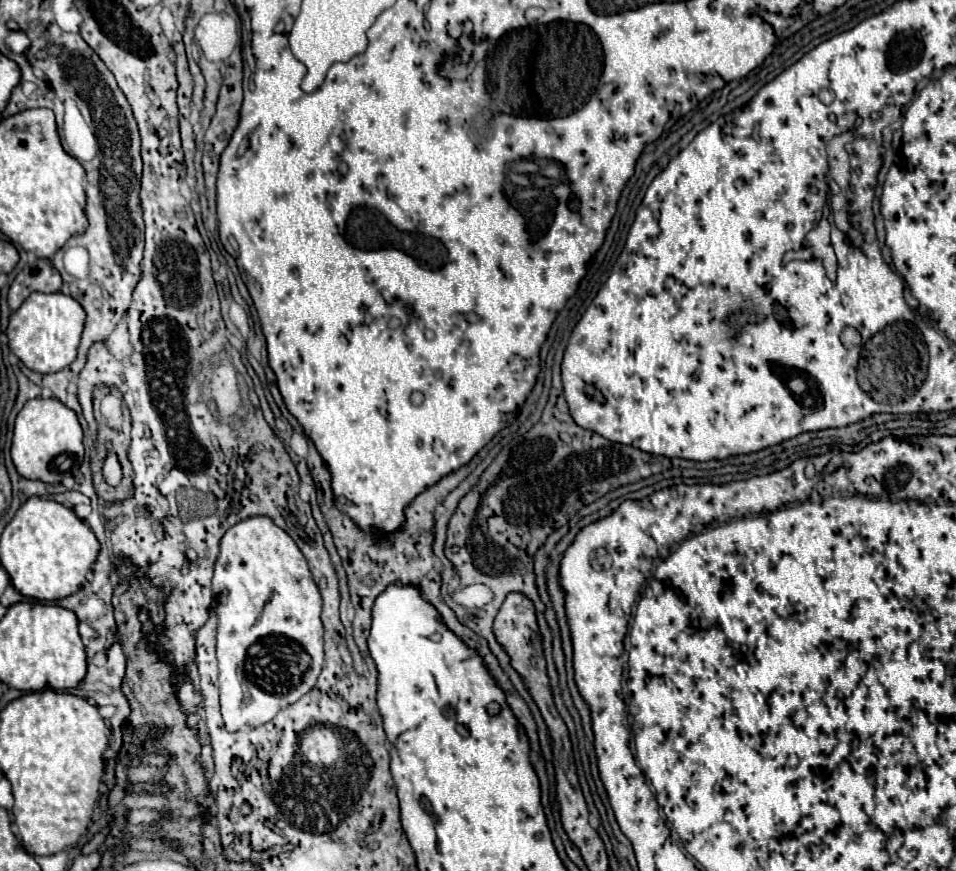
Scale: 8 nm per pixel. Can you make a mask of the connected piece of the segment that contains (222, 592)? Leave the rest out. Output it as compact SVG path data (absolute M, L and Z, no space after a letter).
M265 516L245 518L225 532L211 588L219 616L217 660L221 716L229 732L237 732L247 726L257 728L269 722L279 710L305 696L319 678L323 666L323 624L319 618L321 594L297 544Z

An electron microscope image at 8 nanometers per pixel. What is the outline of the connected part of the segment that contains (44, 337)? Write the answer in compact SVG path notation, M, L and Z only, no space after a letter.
M33 292L23 302L23 306L11 314L7 328L9 348L13 354L17 354L23 360L23 364L29 370L41 374L59 372L77 358L83 324L85 324L85 312L75 298L63 292L55 292L55 294Z

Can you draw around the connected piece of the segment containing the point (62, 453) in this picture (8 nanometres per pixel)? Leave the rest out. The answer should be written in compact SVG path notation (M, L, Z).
M55 398L29 400L15 420L11 458L17 466L17 472L29 480L43 480L49 484L57 484L65 476L75 474L85 458L83 430L77 420L77 414Z

